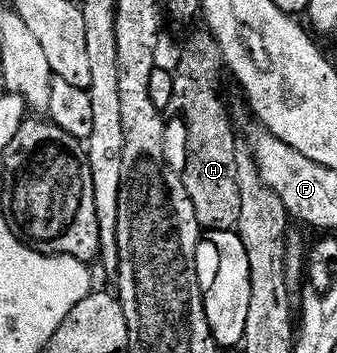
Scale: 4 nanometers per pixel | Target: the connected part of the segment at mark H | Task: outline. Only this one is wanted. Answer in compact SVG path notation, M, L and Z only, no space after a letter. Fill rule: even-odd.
M206 29L196 32L188 41L176 67L173 68L174 92L163 115L184 119L186 123L186 157L180 171L183 187L194 205L201 230L235 230L241 219L241 191L237 179L238 140L234 135L228 111L214 89L224 73L221 49Z

